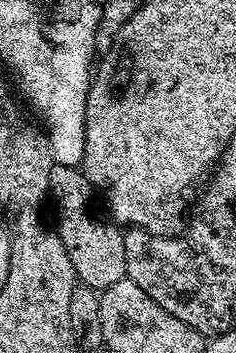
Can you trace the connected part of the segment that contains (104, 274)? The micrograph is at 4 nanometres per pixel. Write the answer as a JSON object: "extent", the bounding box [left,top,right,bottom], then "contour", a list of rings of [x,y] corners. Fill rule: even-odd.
{"extent":[49,164,126,290],"contour":[[[54,164],[49,179],[51,204],[57,207],[55,231],[71,258],[78,281],[86,288],[104,290],[115,286],[115,282],[126,279],[125,275],[125,232],[108,219],[100,220],[93,213],[95,189],[80,167]]]}

